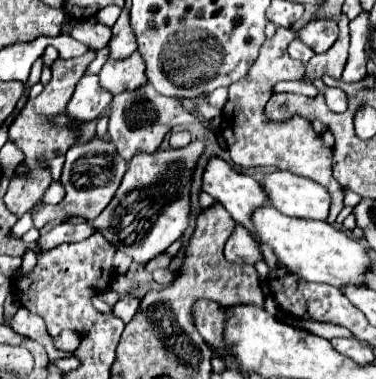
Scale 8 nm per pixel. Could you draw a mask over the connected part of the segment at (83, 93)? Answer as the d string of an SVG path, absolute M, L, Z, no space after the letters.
M83 75L67 103L67 115L71 119L95 119L109 107L111 99L113 97L99 85L97 75Z

